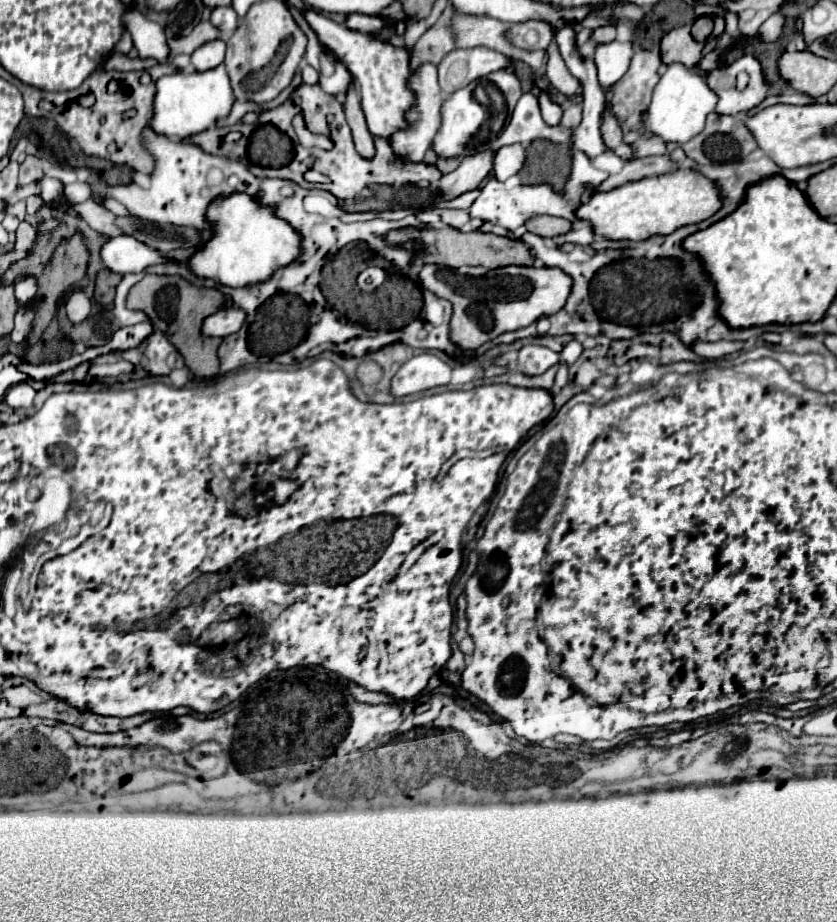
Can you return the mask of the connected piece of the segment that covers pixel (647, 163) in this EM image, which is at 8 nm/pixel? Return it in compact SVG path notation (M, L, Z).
M669 155L661 157L641 157L635 161L627 161L623 169L615 175L609 175L603 183L599 183L595 189L617 189L619 185L625 185L627 181L641 181L645 177L655 177L663 175L671 169L671 159Z

